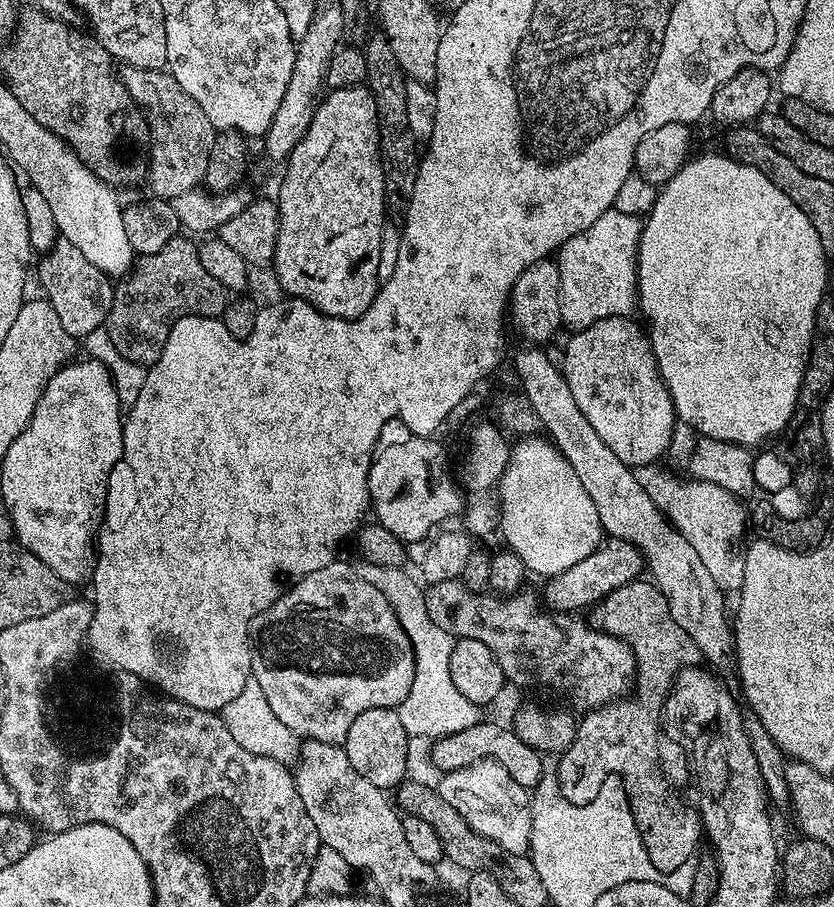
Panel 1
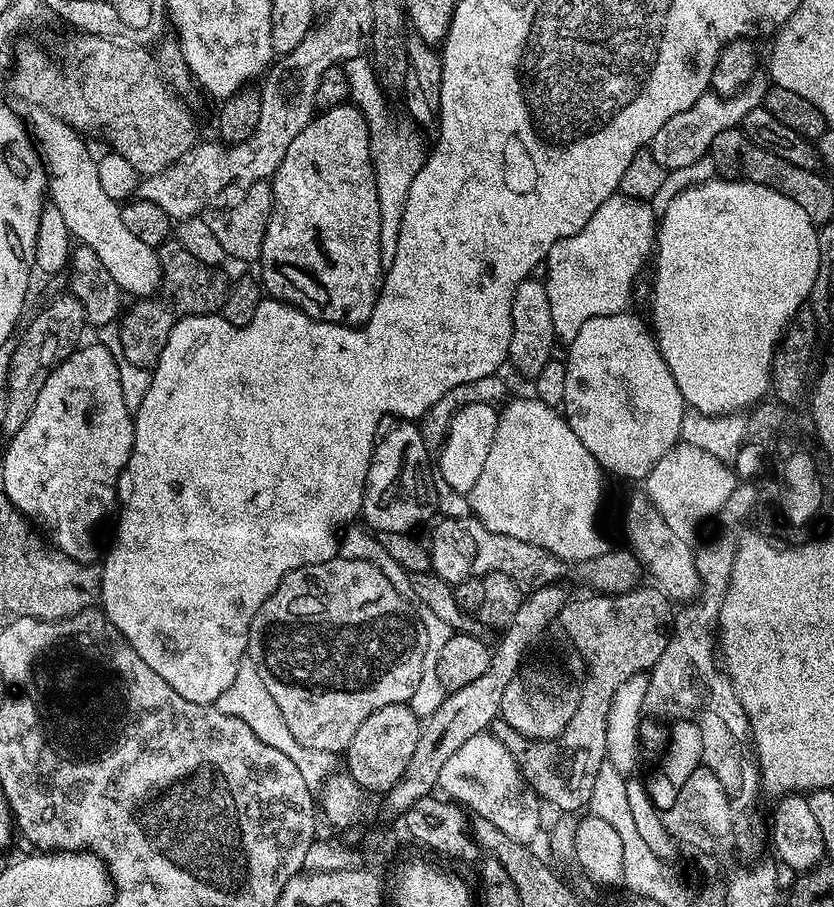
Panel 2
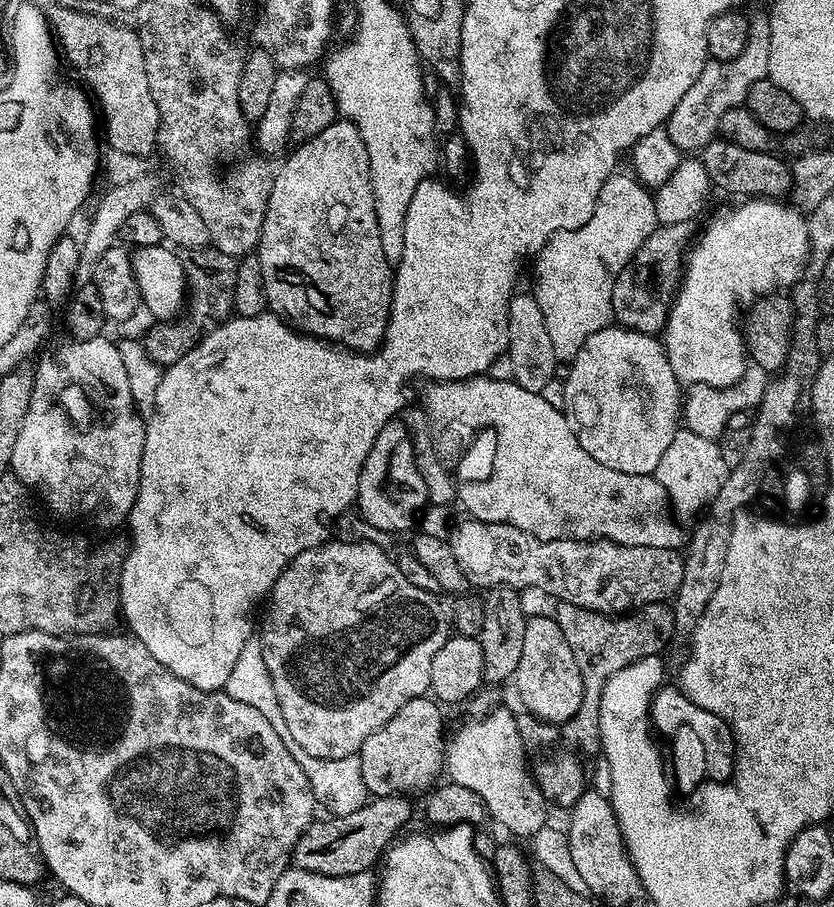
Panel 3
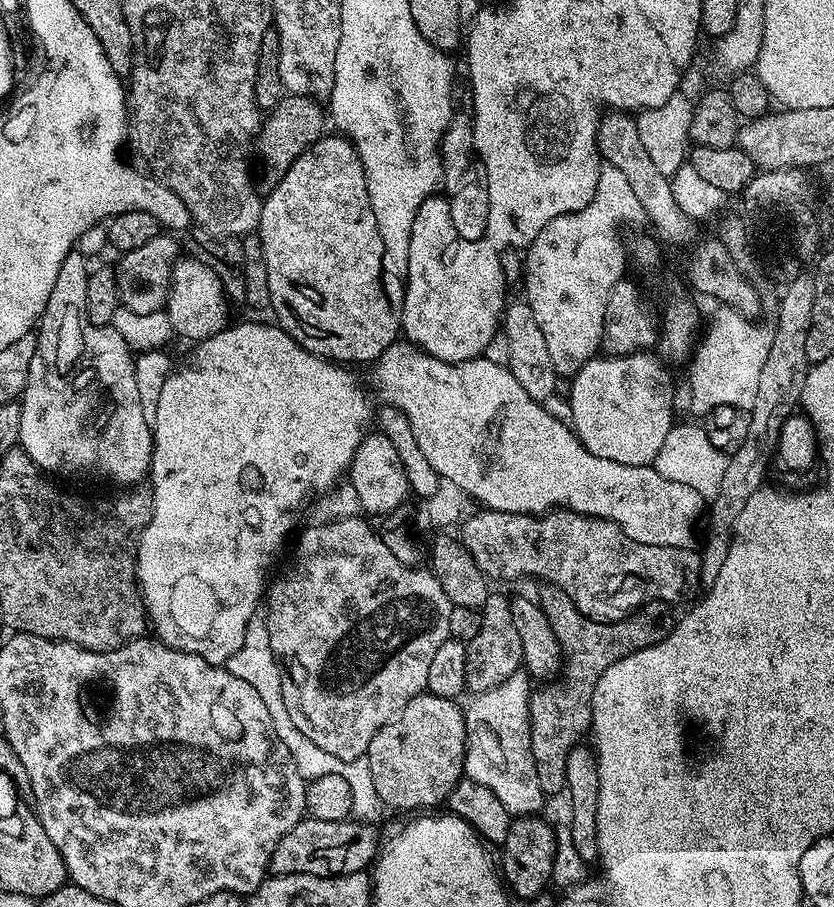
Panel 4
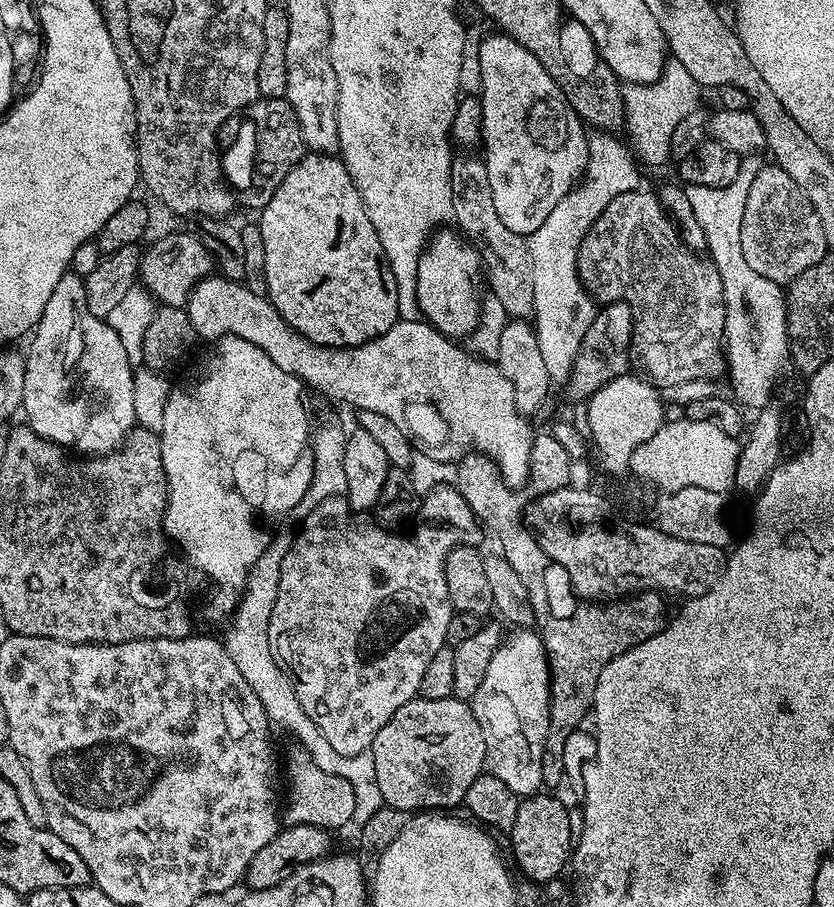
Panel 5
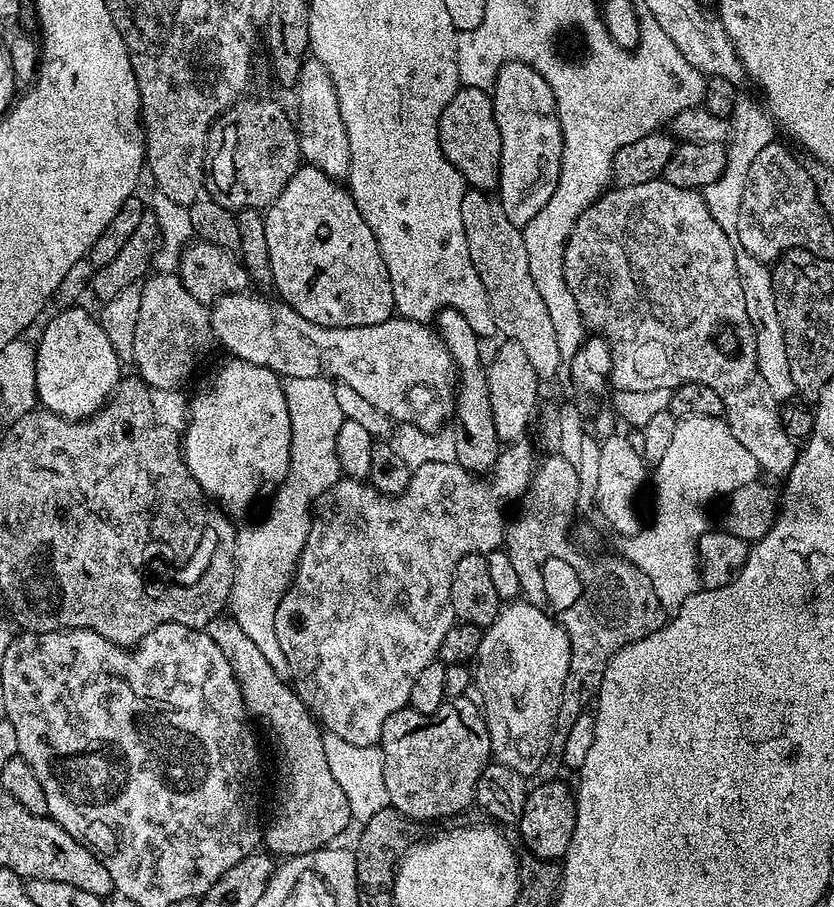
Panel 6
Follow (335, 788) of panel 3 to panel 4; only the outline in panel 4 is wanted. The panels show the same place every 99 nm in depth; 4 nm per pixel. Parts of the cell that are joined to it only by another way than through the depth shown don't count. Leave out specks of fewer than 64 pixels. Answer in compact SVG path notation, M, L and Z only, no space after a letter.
M253 618L246 626L246 638L242 642L242 650L228 659L226 665L230 674L234 678L242 678L251 688L258 693L258 698L262 698L262 703L266 706L270 714L270 722L274 722L274 730L278 734L280 741L290 750L298 770L304 775L305 781L316 780L326 774L338 774L346 778L346 786L350 786L350 794L353 798L360 796L375 797L374 778L370 778L370 770L363 759L343 760L334 758L334 754L326 754L326 750L318 750L302 730L294 726L294 721L290 719L290 714L286 714L286 701L282 699L282 674L280 667L276 665L274 650L270 646L270 630L263 619Z

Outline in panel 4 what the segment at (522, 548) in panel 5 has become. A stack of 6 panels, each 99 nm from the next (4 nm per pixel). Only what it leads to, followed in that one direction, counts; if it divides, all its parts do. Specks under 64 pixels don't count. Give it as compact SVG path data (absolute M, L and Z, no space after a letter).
M543 585L541 589L538 603L547 615L560 647L564 684L552 684L541 692L531 693L528 702L530 750L538 782L542 782L545 797L552 798L565 791L567 755L585 739L584 735L589 735L594 687L598 684L598 678L602 678L606 666L614 666L618 658L634 650L654 646L654 642L662 642L662 638L670 634L674 616L668 612L656 612L653 616L647 616L647 611L637 610L611 622L589 620L556 585Z

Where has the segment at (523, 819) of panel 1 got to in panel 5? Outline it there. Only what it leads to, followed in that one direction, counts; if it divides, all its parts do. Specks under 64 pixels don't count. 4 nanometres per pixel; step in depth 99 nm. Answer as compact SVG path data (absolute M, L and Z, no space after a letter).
M512 630L508 636L505 635L500 641L498 650L494 650L494 656L490 658L490 664L486 666L486 678L482 678L482 686L478 686L478 690L472 695L470 701L472 713L478 718L478 722L484 731L484 737L488 743L488 759L486 761L487 771L494 778L502 778L502 782L506 782L506 786L510 786L510 790L518 798L525 796L535 796L542 788L542 756L544 754L544 741L548 737L548 728L551 726L551 718L548 717L548 708L552 704L552 672L548 668L548 652L544 648L544 642L541 640L541 633L536 630Z

